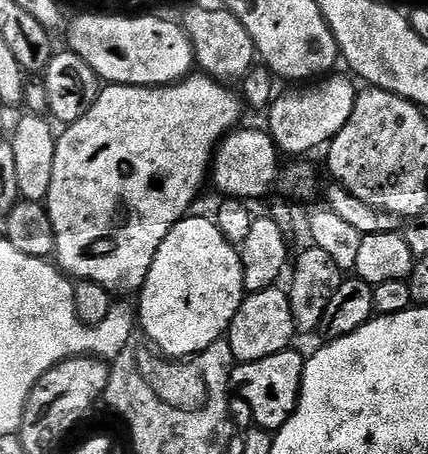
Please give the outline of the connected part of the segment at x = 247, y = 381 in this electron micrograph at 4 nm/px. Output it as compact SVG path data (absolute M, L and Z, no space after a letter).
M292 347L277 355L269 355L269 359L257 359L236 364L231 371L230 388L247 404L256 426L268 431L277 431L294 415L299 406L299 392L303 386L304 354Z

